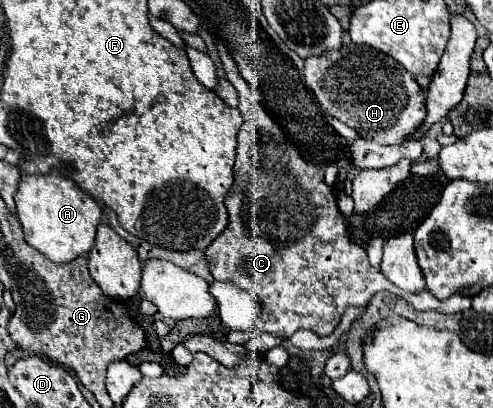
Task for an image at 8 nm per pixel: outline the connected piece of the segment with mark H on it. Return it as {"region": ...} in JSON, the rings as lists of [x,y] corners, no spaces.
{"region":[[[343,40],[343,46],[337,52],[327,52],[327,56],[309,56],[303,74],[305,84],[313,90],[323,110],[357,130],[367,140],[379,140],[379,144],[403,144],[425,120],[425,92],[419,88],[415,78],[391,56],[381,54],[371,46]]]}

